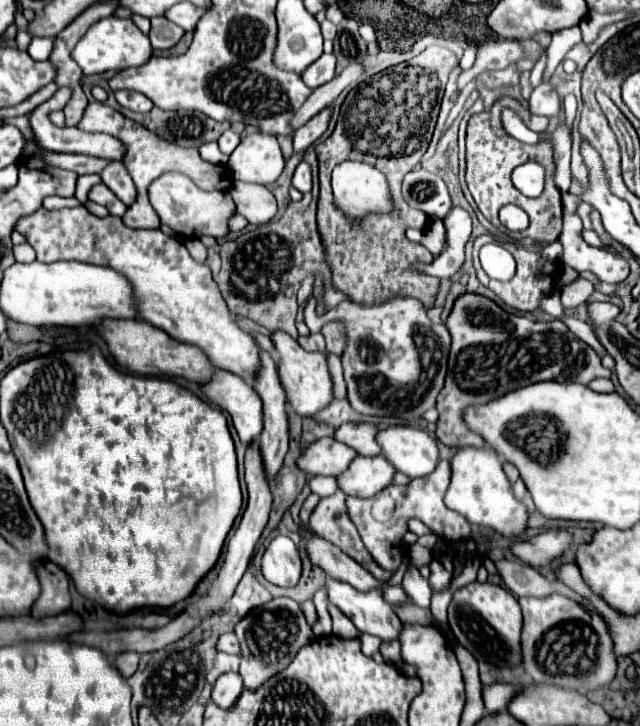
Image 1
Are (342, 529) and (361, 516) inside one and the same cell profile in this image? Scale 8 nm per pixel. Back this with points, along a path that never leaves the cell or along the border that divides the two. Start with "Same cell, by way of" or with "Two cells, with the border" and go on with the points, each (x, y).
Two cells, with the border (347, 497), (348, 514), (352, 519), (353, 525), (356, 525), (368, 552), (370, 552), (380, 568), (393, 573)

